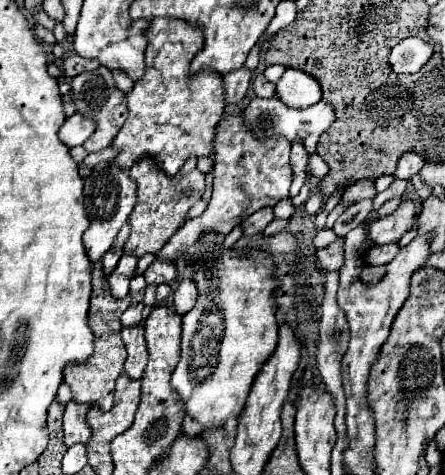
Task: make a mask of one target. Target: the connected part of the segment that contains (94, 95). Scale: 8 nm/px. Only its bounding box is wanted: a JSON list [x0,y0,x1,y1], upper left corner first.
[71,66,127,152]

